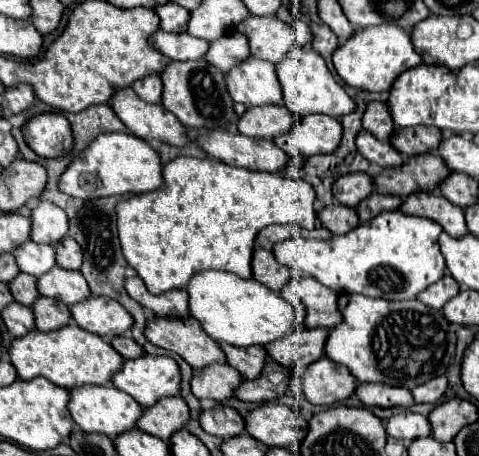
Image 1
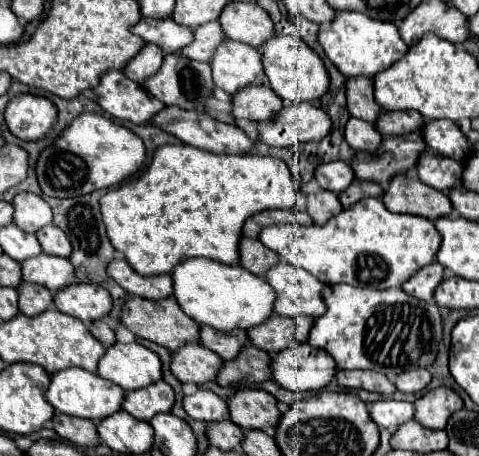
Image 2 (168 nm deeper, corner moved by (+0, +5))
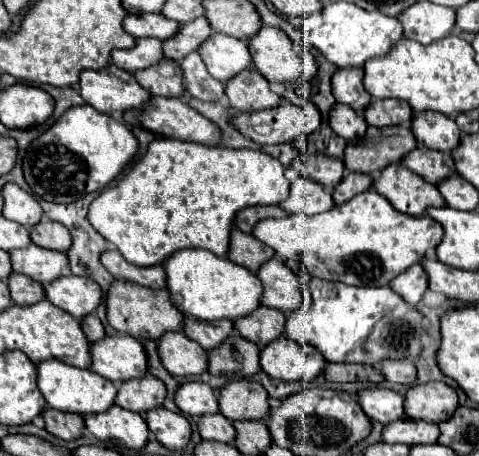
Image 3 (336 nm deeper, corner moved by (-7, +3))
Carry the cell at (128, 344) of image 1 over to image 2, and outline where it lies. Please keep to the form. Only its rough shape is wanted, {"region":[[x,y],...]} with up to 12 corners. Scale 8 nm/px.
{"region":[[103,320],[91,322],[91,334],[105,346],[117,342],[115,332]]}

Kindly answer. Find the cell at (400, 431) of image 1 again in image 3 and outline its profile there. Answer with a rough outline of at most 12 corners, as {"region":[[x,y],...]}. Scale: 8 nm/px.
{"region":[[386,388],[358,392],[364,414],[382,424],[404,418],[404,398]]}

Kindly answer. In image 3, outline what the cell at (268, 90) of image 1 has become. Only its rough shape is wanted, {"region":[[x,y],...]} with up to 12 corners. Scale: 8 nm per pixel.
{"region":[[212,34],[198,54],[222,84],[252,68],[248,44]]}

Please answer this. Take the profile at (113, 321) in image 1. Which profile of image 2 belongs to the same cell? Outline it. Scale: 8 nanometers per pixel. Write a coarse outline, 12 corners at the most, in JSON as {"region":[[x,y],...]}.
{"region":[[97,284],[55,294],[59,312],[85,324],[109,316],[111,294]]}

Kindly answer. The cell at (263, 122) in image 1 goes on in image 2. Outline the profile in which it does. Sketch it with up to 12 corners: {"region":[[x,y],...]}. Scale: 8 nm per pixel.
{"region":[[249,86],[233,96],[233,116],[273,120],[281,108],[269,86]]}

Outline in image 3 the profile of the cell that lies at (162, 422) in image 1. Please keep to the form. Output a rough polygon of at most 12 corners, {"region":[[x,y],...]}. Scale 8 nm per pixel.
{"region":[[154,376],[126,380],[114,404],[134,412],[160,406],[164,382]]}

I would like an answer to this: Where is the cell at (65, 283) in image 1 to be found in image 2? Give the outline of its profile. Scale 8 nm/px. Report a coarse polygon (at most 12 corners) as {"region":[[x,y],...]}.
{"region":[[67,258],[23,260],[23,280],[53,294],[75,282]]}

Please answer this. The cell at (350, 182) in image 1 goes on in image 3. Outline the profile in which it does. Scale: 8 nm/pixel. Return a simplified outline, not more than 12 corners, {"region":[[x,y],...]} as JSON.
{"region":[[302,154],[292,162],[302,176],[332,188],[342,180],[342,160]]}

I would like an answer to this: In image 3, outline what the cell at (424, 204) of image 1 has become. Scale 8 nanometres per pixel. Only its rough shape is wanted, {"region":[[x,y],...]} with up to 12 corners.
{"region":[[400,164],[372,188],[398,212],[422,216],[444,206],[434,184]]}

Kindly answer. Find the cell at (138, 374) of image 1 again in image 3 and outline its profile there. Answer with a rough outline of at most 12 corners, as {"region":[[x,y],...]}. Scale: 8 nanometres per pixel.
{"region":[[128,334],[90,344],[90,370],[122,384],[146,376],[146,352]]}

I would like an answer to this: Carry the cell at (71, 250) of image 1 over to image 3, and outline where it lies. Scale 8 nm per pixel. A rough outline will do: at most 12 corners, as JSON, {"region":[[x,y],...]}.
{"region":[[44,220],[32,226],[36,246],[66,252],[72,244],[68,228]]}

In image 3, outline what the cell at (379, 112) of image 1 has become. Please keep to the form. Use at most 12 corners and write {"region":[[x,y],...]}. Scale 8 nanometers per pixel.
{"region":[[338,68],[332,94],[362,112],[372,100],[362,68]]}

